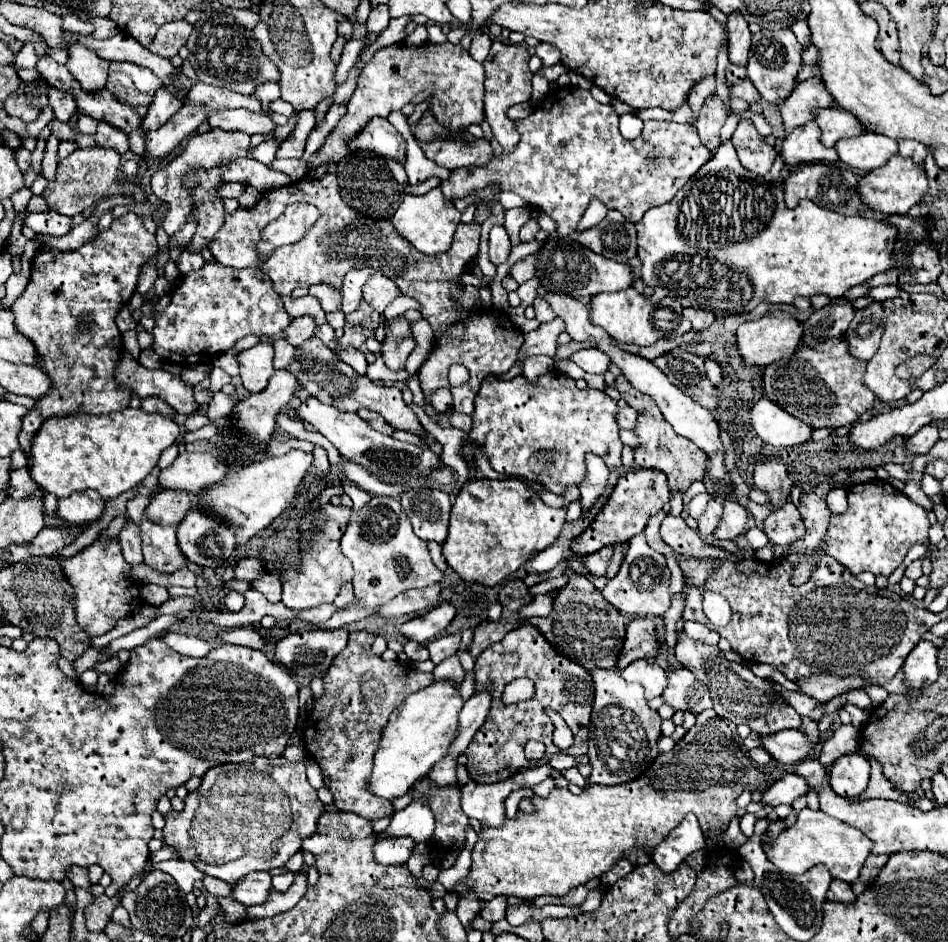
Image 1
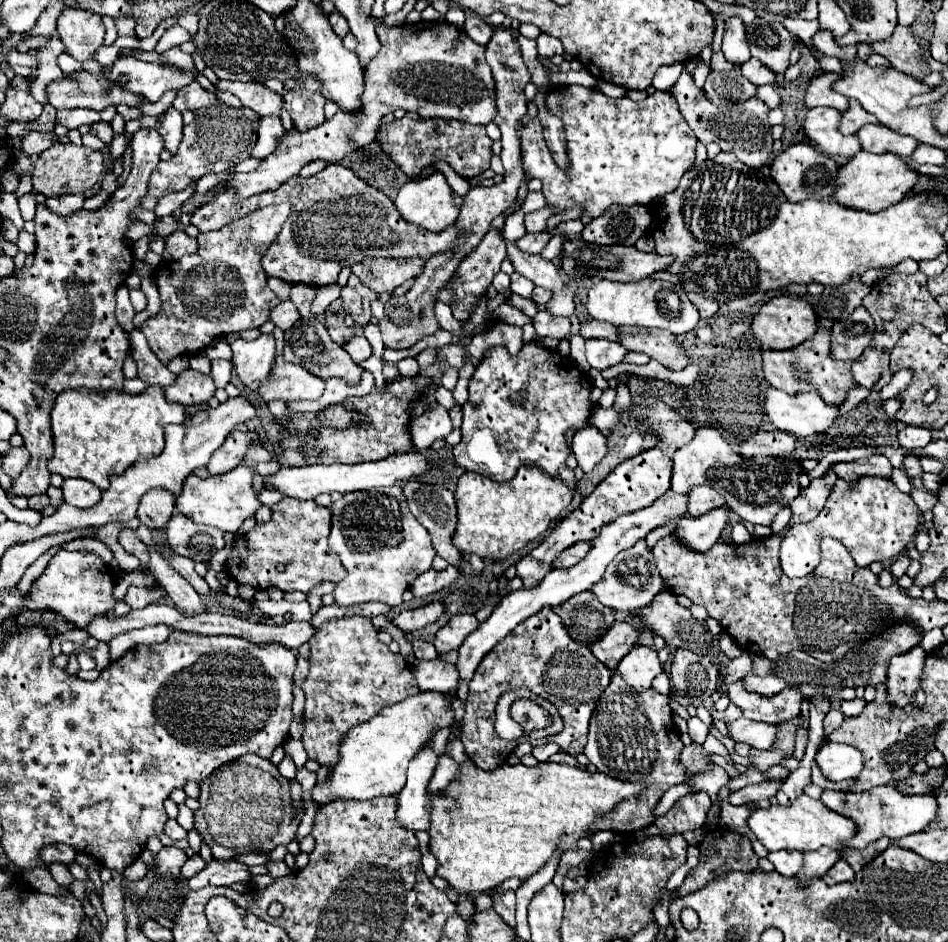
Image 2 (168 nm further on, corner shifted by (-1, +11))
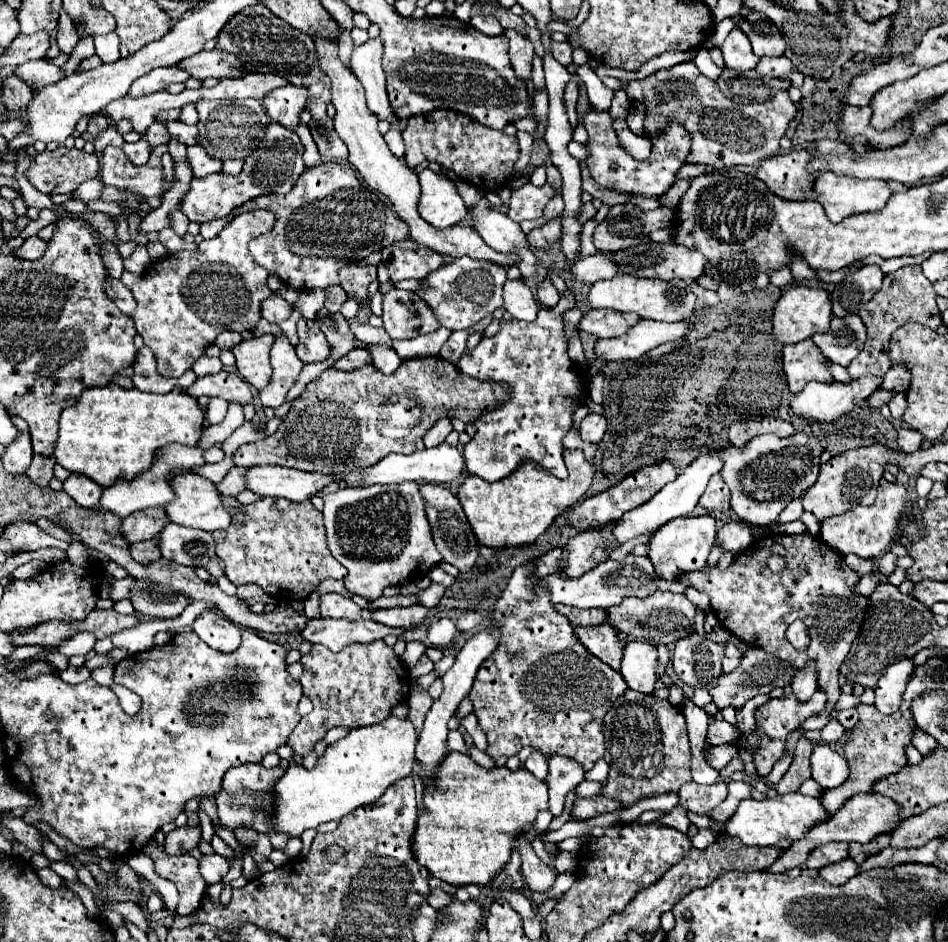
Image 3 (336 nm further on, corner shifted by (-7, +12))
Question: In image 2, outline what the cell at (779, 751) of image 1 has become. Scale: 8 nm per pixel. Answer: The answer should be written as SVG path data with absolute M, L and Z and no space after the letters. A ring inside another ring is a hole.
M739 718L729 726L729 734L735 742L745 742L745 744L751 744L753 748L767 750L767 748L773 748L777 740L777 726Z

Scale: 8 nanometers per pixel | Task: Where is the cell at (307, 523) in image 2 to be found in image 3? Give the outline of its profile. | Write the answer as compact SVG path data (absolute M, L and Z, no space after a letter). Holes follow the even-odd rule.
M223 497L223 501L227 503L227 511L231 511L233 523L231 527L213 531L211 535L217 545L215 553L223 559L225 575L233 585L257 583L277 601L293 603L305 601L321 579L343 579L347 575L347 569L327 551L323 515L309 499L303 503L293 503L287 499L261 497L245 507L235 497ZM237 511L245 515L241 525L235 521Z

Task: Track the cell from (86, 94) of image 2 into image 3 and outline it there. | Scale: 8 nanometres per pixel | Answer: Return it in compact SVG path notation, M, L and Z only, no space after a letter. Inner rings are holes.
M177 65L175 67L163 67L163 69L155 69L143 77L139 77L131 89L129 89L129 95L133 97L139 97L139 95L149 95L149 93L157 93L157 91L163 91L165 85L169 83L183 83L187 81L191 75L187 75L187 71L179 69Z

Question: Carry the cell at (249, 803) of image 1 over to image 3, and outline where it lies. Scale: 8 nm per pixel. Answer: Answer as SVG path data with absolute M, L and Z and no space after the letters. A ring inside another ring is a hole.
M243 763L241 767L235 767L227 771L223 779L223 789L215 795L217 801L217 813L221 823L227 829L235 829L239 825L251 825L259 833L269 833L271 831L271 785L283 775L285 771L281 767L265 769L261 763Z

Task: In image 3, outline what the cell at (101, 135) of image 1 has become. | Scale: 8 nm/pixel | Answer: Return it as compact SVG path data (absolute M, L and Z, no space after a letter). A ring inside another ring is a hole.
M93 115L91 119L89 119L89 125L87 125L87 131L91 133L91 135L99 135L101 131L105 131L107 129L107 121L105 121L105 117L103 115Z

